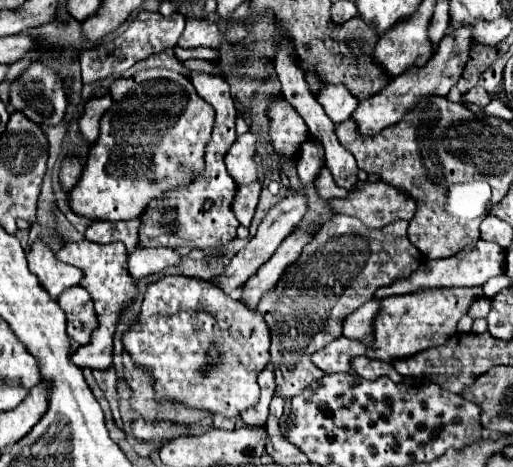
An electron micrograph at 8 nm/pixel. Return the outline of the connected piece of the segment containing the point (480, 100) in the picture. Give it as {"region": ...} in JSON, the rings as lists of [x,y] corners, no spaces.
{"region":[[[474,87],[474,89],[470,89],[468,93],[464,93],[464,99],[466,99],[468,103],[478,105],[478,107],[486,107],[486,105],[492,101],[492,97],[490,97],[484,89],[480,89],[480,87]]]}

